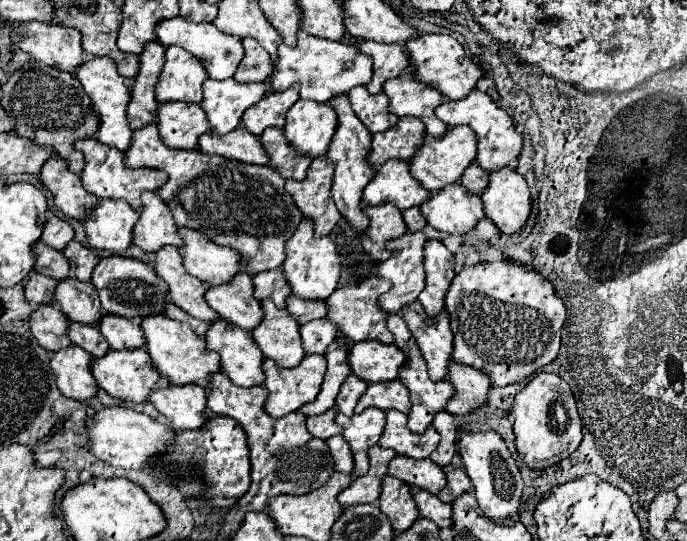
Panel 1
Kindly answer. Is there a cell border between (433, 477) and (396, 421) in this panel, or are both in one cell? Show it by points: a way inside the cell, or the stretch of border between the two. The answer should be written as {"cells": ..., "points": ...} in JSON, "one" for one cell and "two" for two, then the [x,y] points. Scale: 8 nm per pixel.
{"cells":"two","points":[[396,455],[406,455],[408,458],[422,460],[430,458]]}

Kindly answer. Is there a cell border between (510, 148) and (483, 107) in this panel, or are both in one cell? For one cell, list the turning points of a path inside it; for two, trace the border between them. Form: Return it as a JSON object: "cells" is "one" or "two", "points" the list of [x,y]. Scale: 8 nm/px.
{"cells":"one","points":[[508,138],[492,122]]}

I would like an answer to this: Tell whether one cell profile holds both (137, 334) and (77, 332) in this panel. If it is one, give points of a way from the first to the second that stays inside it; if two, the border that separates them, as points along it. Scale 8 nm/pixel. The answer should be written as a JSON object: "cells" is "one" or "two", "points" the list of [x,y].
{"cells":"two","points":[[95,324],[95,327],[99,328],[101,335],[103,335],[103,337],[107,340],[107,343],[109,344],[110,348]]}

